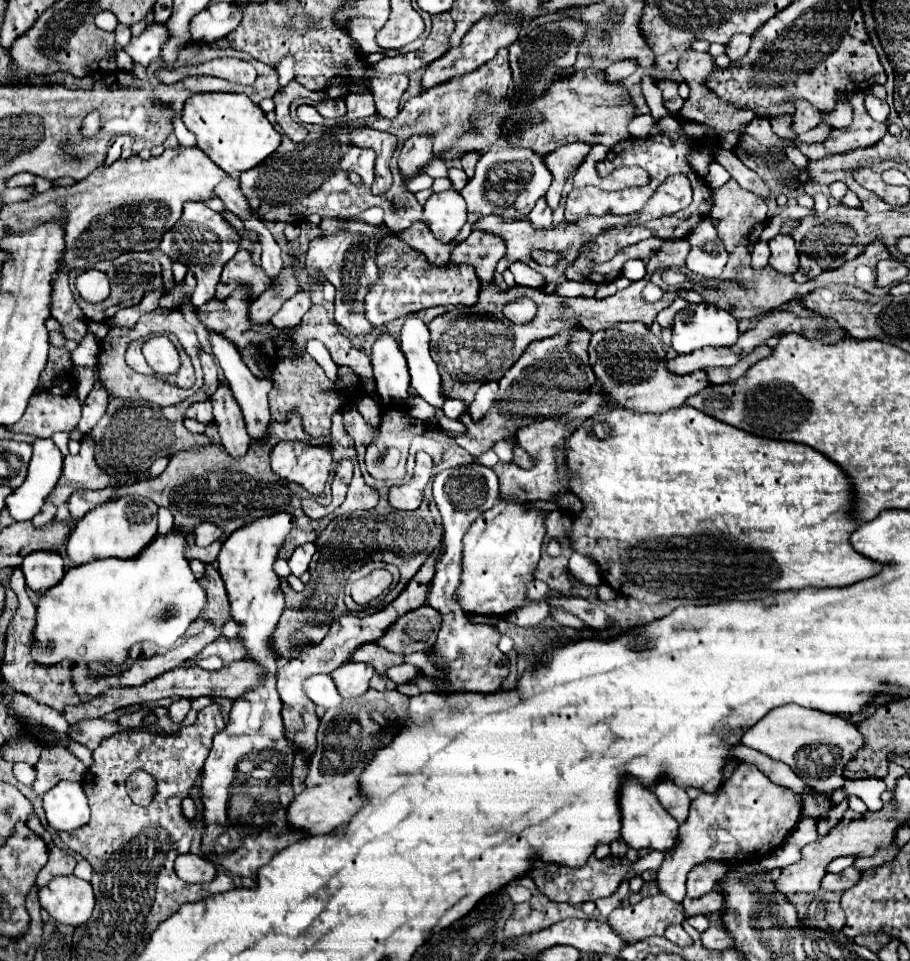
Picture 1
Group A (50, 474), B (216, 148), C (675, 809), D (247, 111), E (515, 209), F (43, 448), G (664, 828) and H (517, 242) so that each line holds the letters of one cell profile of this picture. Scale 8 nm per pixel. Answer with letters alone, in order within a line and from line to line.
A F
B D
C
E
G
H

